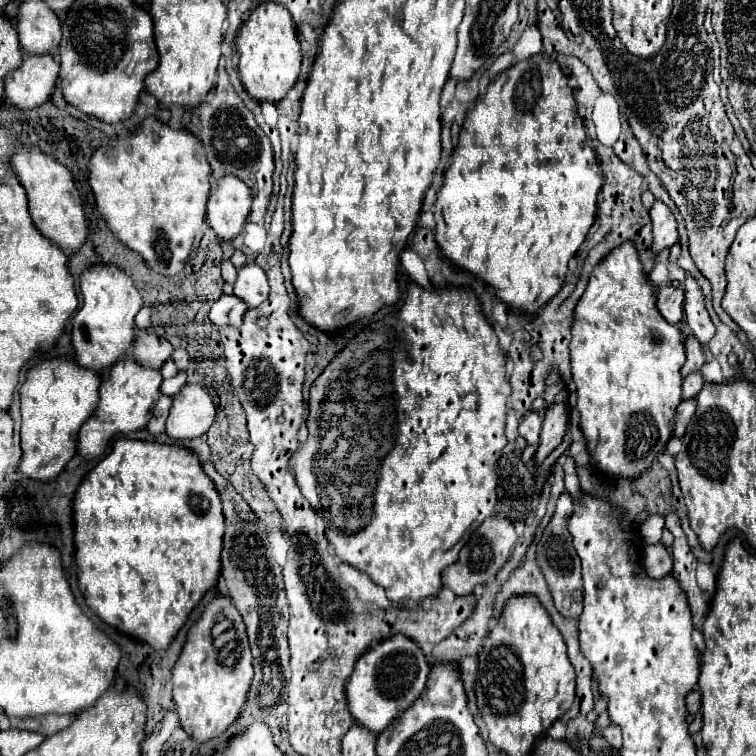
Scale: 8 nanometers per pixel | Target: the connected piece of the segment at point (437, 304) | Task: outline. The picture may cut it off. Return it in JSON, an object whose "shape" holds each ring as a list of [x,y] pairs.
{"shape":[[[410,283],[406,287],[406,299],[402,307],[384,319],[382,331],[370,331],[368,341],[356,349],[344,347],[336,353],[336,357],[326,365],[322,375],[310,387],[308,401],[308,439],[298,443],[298,451],[290,459],[290,473],[294,475],[302,495],[308,499],[312,509],[316,509],[326,523],[328,543],[334,547],[336,557],[342,563],[364,571],[376,585],[386,591],[386,597],[394,603],[404,601],[422,601],[426,597],[434,597],[442,587],[440,573],[444,567],[456,561],[458,551],[452,549],[460,537],[470,527],[480,527],[480,523],[494,515],[496,507],[496,461],[502,455],[508,439],[504,435],[504,421],[508,411],[510,397],[510,381],[506,377],[506,353],[498,345],[498,337],[492,325],[486,321],[482,313],[482,305],[476,299],[474,291],[468,287],[434,287],[424,289],[418,283]]]}

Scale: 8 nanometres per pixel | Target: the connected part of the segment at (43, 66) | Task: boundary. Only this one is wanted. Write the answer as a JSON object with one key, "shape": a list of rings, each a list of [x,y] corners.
{"shape":[[[26,55],[22,65],[10,71],[6,79],[6,101],[20,109],[32,109],[32,107],[42,105],[44,101],[50,99],[54,91],[58,71],[60,71],[60,63],[52,55]]]}

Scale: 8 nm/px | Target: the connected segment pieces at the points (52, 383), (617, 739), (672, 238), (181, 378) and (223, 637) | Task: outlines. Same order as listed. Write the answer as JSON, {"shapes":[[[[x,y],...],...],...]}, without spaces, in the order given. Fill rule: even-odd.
{"shapes":[[[[54,357],[44,359],[30,367],[26,381],[20,387],[20,409],[22,409],[22,461],[20,471],[26,477],[50,481],[54,479],[66,463],[76,455],[76,441],[82,423],[98,407],[100,375],[78,367],[78,363]]],[[[608,725],[608,727],[602,731],[602,737],[604,737],[614,749],[620,749],[620,745],[622,745],[622,733],[620,733],[618,727]]],[[[654,201],[652,209],[650,209],[650,219],[654,225],[654,229],[652,229],[654,251],[660,253],[664,247],[672,247],[678,241],[678,229],[676,229],[678,225],[664,201]]],[[[178,371],[174,377],[162,381],[162,393],[174,397],[186,385],[186,371]]],[[[214,597],[190,627],[184,649],[172,671],[174,705],[184,731],[198,743],[218,737],[240,715],[252,681],[252,653],[244,621],[230,597]],[[216,625],[216,641],[212,629]]]]}

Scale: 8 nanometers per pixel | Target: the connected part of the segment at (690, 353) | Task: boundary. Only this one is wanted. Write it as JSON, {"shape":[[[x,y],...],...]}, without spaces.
{"shape":[[[688,337],[686,339],[686,363],[682,367],[682,377],[690,375],[692,371],[700,371],[704,361],[706,361],[706,355],[704,355],[702,345],[698,343],[696,337]]]}

